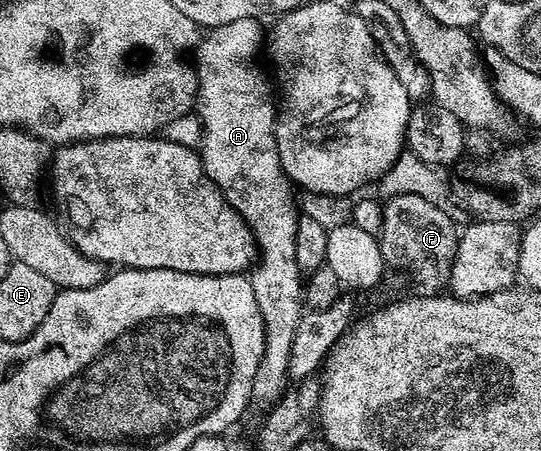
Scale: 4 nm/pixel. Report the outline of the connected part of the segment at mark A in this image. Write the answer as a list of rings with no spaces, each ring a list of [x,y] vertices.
[[[241,19],[237,22],[222,24],[210,29],[200,39],[193,52],[195,74],[199,77],[197,97],[197,115],[203,125],[203,136],[197,147],[203,163],[203,173],[223,191],[224,198],[236,208],[251,231],[255,233],[257,245],[257,263],[250,273],[253,294],[261,306],[261,316],[265,322],[265,354],[261,366],[257,368],[257,378],[253,380],[252,397],[256,401],[274,405],[288,391],[289,358],[293,350],[293,336],[297,334],[299,320],[305,311],[305,280],[297,262],[297,228],[301,217],[301,208],[297,203],[296,185],[279,165],[279,155],[275,145],[275,117],[277,115],[277,96],[271,93],[271,84],[267,76],[255,64],[247,64],[259,52],[258,19]]]

